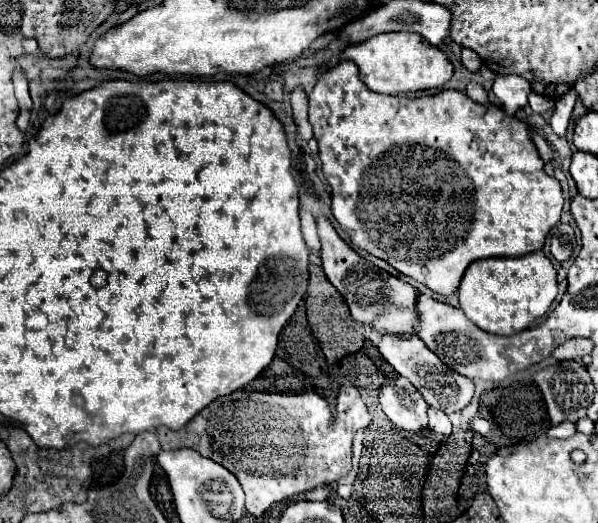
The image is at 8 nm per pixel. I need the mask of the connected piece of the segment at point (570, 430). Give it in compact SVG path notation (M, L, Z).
M562 421L560 425L550 426L548 429L548 435L556 439L568 439L576 433L576 425L570 423L570 421Z

